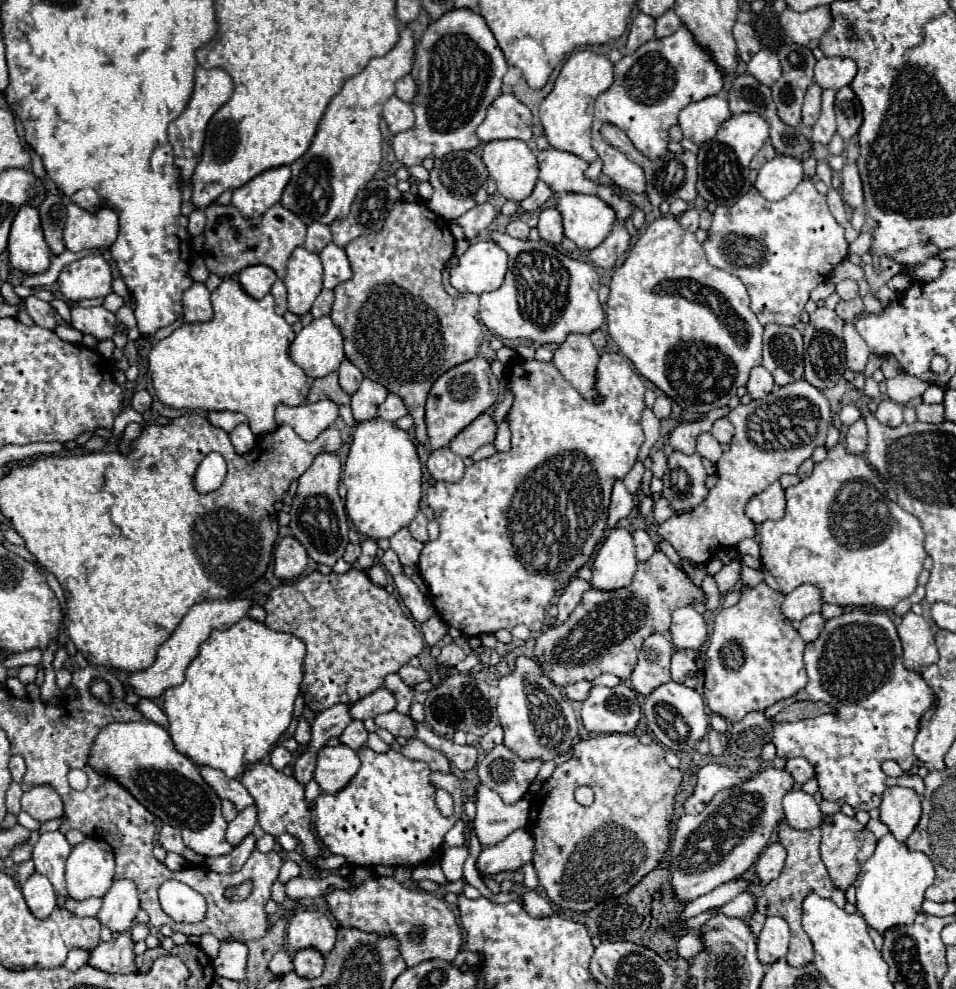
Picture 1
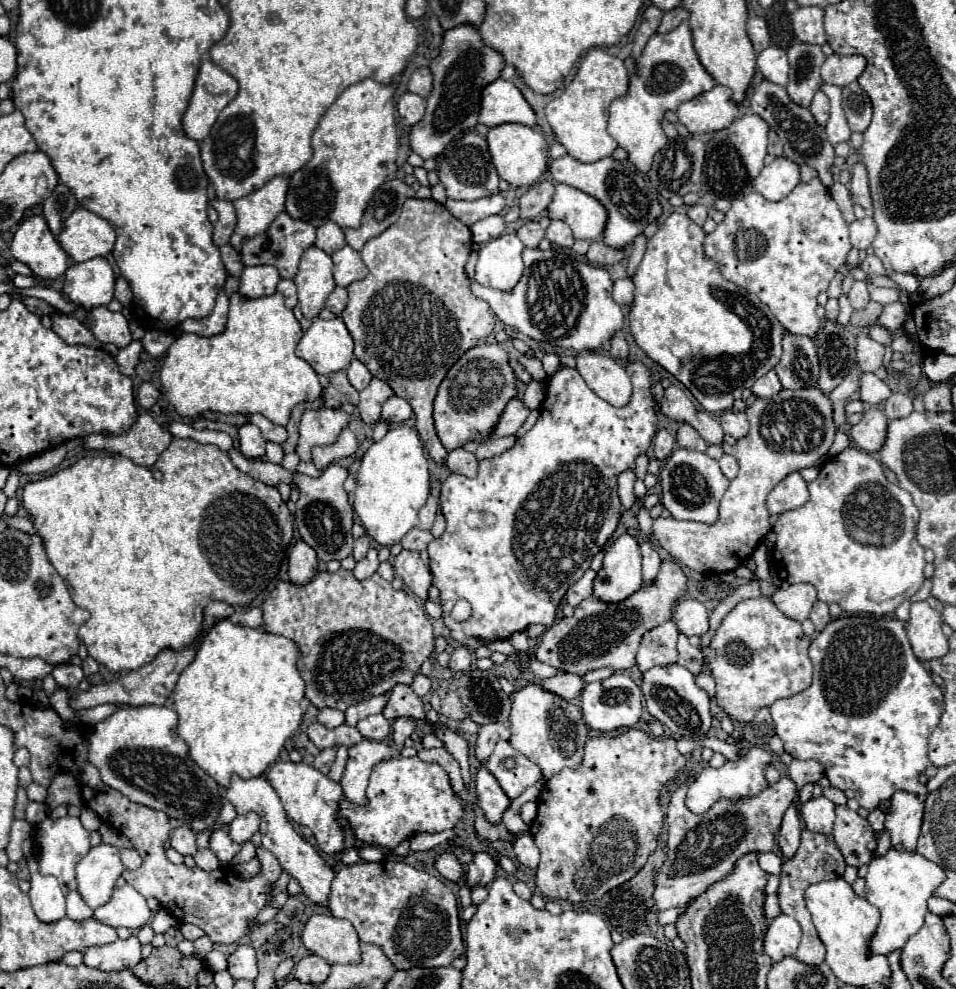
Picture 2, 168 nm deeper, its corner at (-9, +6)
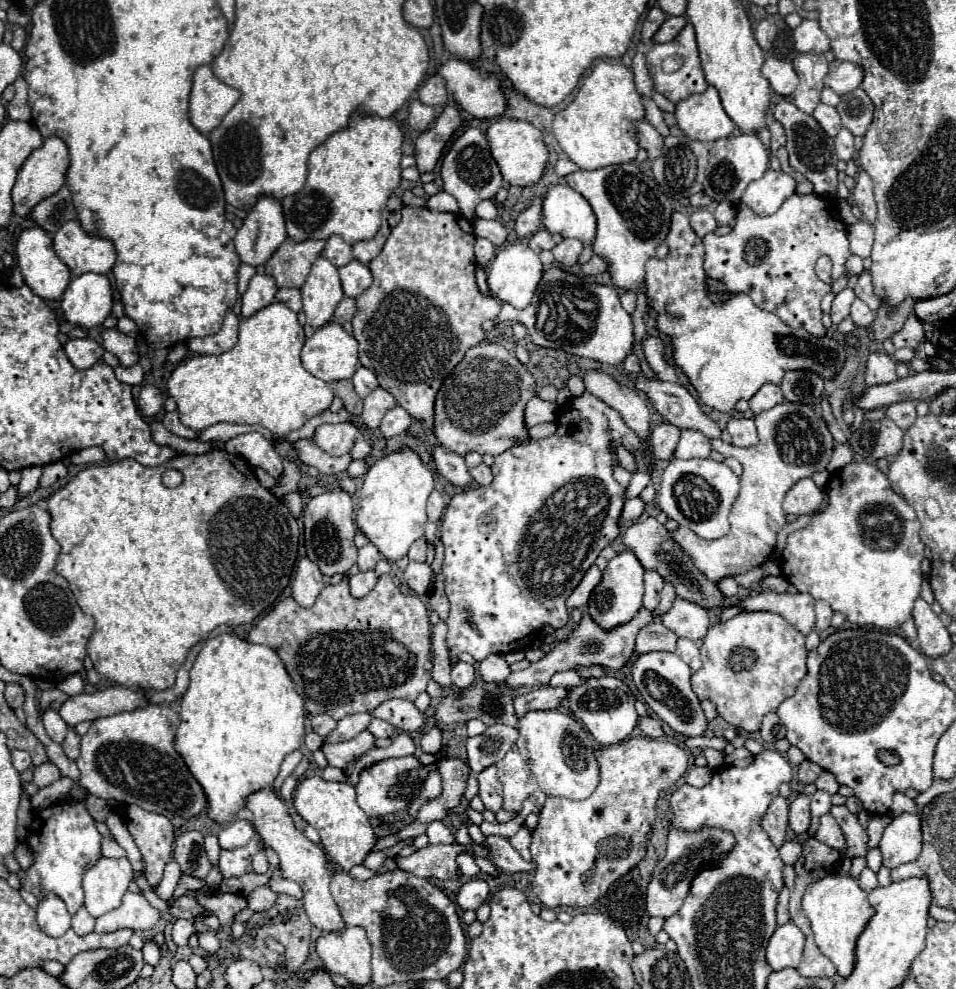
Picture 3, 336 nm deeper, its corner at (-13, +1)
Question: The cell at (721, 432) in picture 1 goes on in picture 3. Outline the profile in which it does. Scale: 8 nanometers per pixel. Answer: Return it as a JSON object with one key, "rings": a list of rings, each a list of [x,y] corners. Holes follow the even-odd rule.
{"rings":[[[730,419],[728,427],[726,427],[732,435],[732,445],[736,447],[752,447],[758,443],[758,433],[756,433],[756,425],[754,419]]]}

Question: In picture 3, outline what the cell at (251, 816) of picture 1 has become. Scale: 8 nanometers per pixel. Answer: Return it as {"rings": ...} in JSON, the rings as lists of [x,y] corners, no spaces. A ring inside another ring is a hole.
{"rings":[[[234,821],[218,833],[218,841],[222,849],[238,849],[244,847],[254,835],[256,831],[248,821]]]}

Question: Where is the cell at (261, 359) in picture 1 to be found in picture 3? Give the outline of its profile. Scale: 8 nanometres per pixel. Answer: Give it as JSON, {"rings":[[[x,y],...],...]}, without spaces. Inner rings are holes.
{"rings":[[[280,301],[260,309],[250,319],[240,319],[240,337],[238,343],[222,355],[192,355],[184,359],[168,379],[168,393],[178,403],[180,421],[194,429],[202,431],[214,423],[240,423],[240,425],[262,425],[274,439],[282,441],[290,431],[300,429],[308,419],[320,415],[332,405],[334,393],[328,383],[308,373],[300,363],[300,351],[306,341],[306,335],[296,319],[296,313],[290,311]]]}

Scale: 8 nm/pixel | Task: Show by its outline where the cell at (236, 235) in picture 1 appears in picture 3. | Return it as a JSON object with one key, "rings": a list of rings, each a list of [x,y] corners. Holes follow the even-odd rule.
{"rings":[[[286,239],[272,259],[266,263],[266,273],[274,277],[278,287],[302,287],[312,263],[322,255],[324,241],[310,239],[310,241],[290,241]]]}

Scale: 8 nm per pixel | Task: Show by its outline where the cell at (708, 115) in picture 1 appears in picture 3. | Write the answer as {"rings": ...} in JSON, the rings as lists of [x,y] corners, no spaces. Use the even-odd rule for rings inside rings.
{"rings":[[[708,87],[704,93],[690,95],[676,105],[676,125],[690,139],[712,143],[730,137],[734,131],[732,119],[726,115],[718,91]]]}

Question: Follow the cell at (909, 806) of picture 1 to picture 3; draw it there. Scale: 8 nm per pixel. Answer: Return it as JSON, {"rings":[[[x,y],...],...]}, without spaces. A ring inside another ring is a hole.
{"rings":[[[910,813],[894,817],[892,823],[884,829],[878,849],[882,853],[882,865],[888,869],[914,861],[922,849],[920,817]]]}

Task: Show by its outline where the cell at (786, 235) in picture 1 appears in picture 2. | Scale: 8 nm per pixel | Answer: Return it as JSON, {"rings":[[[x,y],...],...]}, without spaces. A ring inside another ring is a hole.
{"rings":[[[814,178],[806,184],[800,182],[790,196],[778,202],[768,202],[758,192],[736,198],[730,210],[724,214],[724,220],[704,240],[706,256],[718,262],[726,280],[746,288],[748,292],[754,292],[788,332],[802,336],[814,336],[820,330],[822,320],[816,316],[816,296],[828,290],[830,280],[844,264],[850,248],[848,224],[844,222],[836,202],[830,196],[830,190],[820,178]]]}

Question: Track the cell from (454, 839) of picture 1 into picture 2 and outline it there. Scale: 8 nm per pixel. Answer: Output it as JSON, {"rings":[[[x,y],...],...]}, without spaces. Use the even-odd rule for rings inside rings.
{"rings":[[[444,830],[440,834],[422,834],[422,836],[416,836],[416,838],[412,836],[410,850],[414,850],[414,852],[426,852],[426,850],[432,850],[432,848],[436,848],[436,846],[452,840],[452,838],[456,838],[454,830]]]}

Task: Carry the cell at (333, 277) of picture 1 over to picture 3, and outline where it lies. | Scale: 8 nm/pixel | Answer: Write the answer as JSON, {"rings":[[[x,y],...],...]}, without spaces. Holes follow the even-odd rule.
{"rings":[[[350,261],[348,265],[340,267],[340,281],[342,281],[342,289],[346,297],[358,297],[362,295],[370,285],[372,285],[372,273],[368,269],[368,265],[360,263],[360,261]]]}

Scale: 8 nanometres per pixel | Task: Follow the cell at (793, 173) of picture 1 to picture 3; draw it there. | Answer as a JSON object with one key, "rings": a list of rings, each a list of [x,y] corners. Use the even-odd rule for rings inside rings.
{"rings":[[[768,169],[760,179],[752,181],[744,195],[740,197],[740,205],[750,207],[756,215],[772,215],[780,209],[782,201],[786,201],[796,191],[796,181],[784,171]]]}

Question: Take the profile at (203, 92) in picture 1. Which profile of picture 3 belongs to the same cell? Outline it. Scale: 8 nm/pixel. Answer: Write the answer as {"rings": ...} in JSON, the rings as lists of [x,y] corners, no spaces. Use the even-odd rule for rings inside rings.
{"rings":[[[202,65],[194,73],[190,91],[190,121],[200,133],[216,129],[224,115],[236,105],[240,91],[214,77],[210,65]]]}

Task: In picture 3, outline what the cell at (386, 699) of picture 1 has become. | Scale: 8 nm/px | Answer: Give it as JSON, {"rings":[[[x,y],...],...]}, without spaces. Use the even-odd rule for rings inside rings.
{"rings":[[[356,713],[356,715],[348,715],[344,719],[338,721],[336,729],[328,733],[328,737],[324,739],[326,743],[338,743],[338,741],[348,741],[352,737],[356,737],[360,731],[364,731],[372,721],[370,713]]]}

